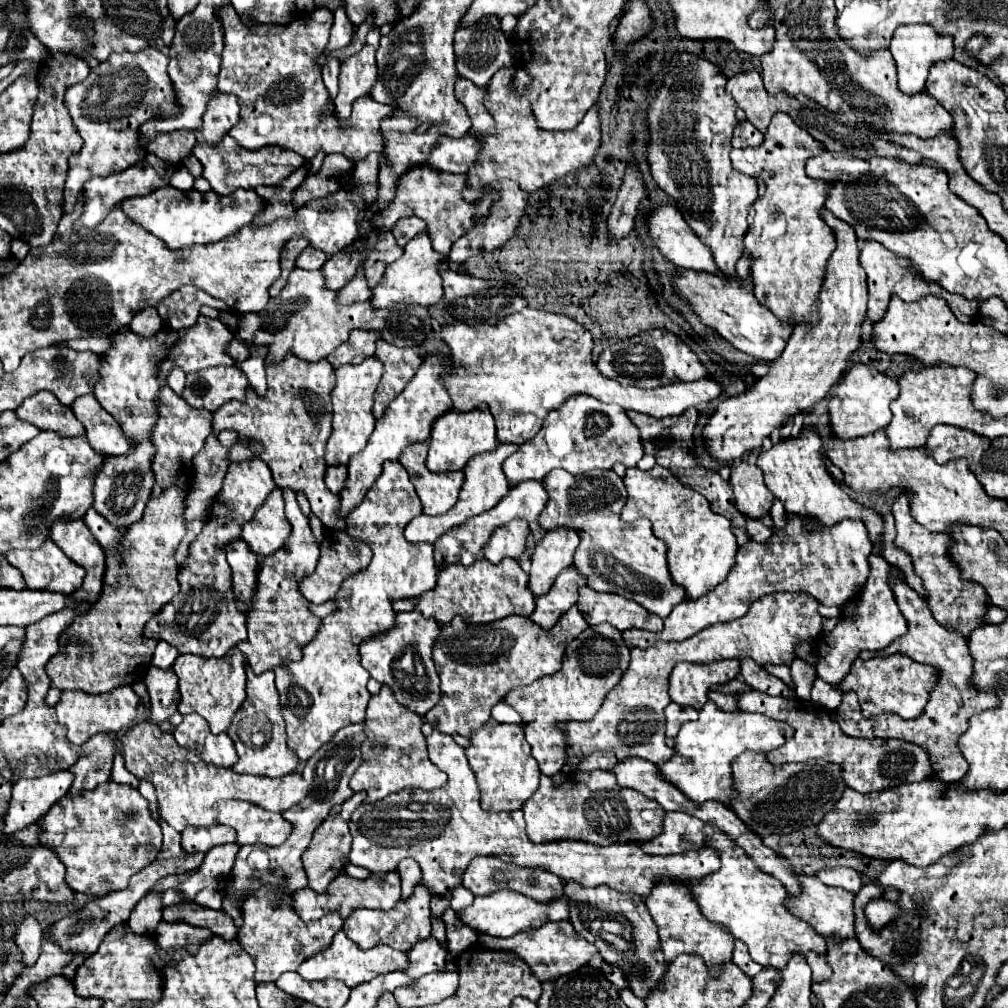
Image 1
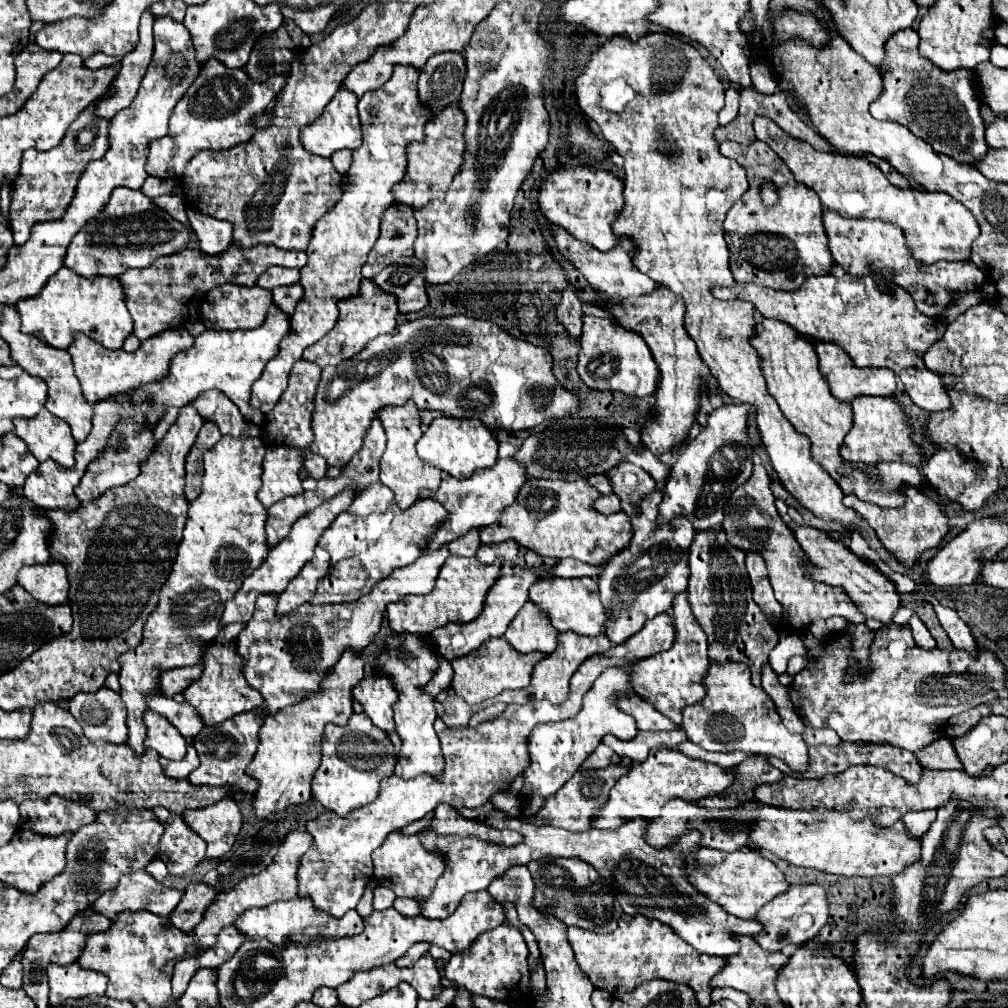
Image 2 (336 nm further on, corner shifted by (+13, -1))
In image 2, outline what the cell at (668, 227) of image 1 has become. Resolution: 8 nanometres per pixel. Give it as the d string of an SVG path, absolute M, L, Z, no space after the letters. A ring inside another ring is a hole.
M564 167L554 171L540 187L540 209L554 225L568 229L576 239L584 239L592 243L600 251L608 251L616 247L620 241L628 241L628 235L616 235L612 231L612 223L616 215L620 215L624 203L624 183L608 171L592 169L592 167Z

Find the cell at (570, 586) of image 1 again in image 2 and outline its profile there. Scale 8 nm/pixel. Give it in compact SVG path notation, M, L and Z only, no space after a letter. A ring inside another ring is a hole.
M526 601L518 615L510 621L504 637L522 653L542 651L550 655L558 645L558 631L552 627L548 615L532 601Z

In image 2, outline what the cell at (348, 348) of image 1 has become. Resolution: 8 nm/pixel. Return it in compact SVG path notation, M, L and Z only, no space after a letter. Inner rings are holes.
M364 279L360 285L360 293L356 297L342 299L338 303L338 309L340 309L340 317L338 317L336 327L324 339L320 339L318 343L314 343L312 347L308 347L304 351L306 361L312 361L320 367L338 365L340 361L350 359L352 355L360 353L378 335L392 333L396 329L398 299L396 299L396 295L390 295L384 289L380 289L372 279Z

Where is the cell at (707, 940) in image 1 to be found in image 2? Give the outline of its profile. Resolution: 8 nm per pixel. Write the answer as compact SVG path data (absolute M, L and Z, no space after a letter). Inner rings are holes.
M622 915L618 929L608 935L598 935L582 927L568 927L568 941L574 949L578 967L584 971L584 975L588 975L590 983L596 989L608 991L610 995L614 995L614 991L616 993L632 991L640 983L650 979L668 979L668 981L690 985L696 991L698 1003L708 1005L712 1003L710 981L728 963L726 957L712 957L698 953L676 931L672 931L672 927L656 919L648 919L644 915L634 915L634 917Z

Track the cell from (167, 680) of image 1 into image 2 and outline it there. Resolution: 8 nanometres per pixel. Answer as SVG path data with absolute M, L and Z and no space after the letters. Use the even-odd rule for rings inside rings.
M202 663L194 665L194 667L180 667L180 669L170 669L160 673L160 691L166 697L174 697L176 693L182 693L184 687L188 687L188 683L192 683L192 679L198 679L198 675L202 673Z

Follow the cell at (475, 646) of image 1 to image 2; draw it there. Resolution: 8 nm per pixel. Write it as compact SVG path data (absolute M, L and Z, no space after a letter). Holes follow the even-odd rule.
M492 637L486 643L482 643L482 647L452 659L452 669L454 669L454 679L452 679L452 689L456 691L458 697L462 697L466 703L470 705L478 705L486 699L496 697L500 691L506 689L522 689L530 683L532 679L532 669L544 659L546 655L540 651L532 651L526 653L522 657L520 651L512 649L510 643L504 637Z

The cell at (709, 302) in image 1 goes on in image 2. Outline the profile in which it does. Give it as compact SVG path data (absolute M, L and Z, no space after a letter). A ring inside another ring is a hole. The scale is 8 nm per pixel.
M554 225L554 237L558 241L560 253L580 269L580 273L586 277L586 281L596 291L604 293L606 297L610 297L610 299L628 299L628 297L634 297L634 295L648 295L656 289L656 283L652 283L652 279L648 279L648 275L640 273L638 267L634 265L632 255L636 251L636 245L632 241L618 243L610 251L598 251L590 243L572 237L568 231L564 231L562 227L556 227L556 225Z

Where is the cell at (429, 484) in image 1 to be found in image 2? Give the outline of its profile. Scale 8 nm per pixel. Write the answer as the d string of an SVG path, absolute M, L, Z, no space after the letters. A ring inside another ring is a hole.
M408 401L406 405L400 407L384 407L380 411L380 421L384 423L384 431L388 437L388 445L386 451L380 459L380 481L384 485L388 485L396 497L396 505L400 509L410 509L418 499L420 499L420 491L428 489L428 491L436 491L440 487L440 469L436 467L428 467L420 461L420 457L416 455L416 443L422 437L422 425L420 425L420 417L418 417L418 407Z

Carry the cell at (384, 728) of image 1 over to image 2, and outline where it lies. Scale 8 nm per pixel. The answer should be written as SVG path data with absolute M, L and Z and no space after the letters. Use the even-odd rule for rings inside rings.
M364 713L352 715L346 727L328 725L322 739L322 763L312 779L312 795L326 809L344 817L352 809L372 803L380 793L380 783L394 775L398 757L388 735Z

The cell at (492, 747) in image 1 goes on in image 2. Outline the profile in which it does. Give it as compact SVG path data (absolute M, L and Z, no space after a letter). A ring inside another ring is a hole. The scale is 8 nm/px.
M660 613L650 619L642 631L632 635L620 645L612 645L606 653L588 657L570 679L570 697L560 707L554 707L548 701L530 699L524 705L508 705L508 709L494 721L480 723L478 727L460 727L444 729L438 733L446 767L444 777L430 779L430 775L420 775L414 779L402 779L392 775L380 785L380 795L374 803L352 811L348 817L338 817L332 811L318 815L306 823L308 833L314 837L312 847L300 859L298 869L298 895L310 897L314 907L328 911L334 917L342 917L348 909L354 909L364 893L366 883L372 879L372 851L378 849L390 831L406 827L412 821L418 821L434 811L438 803L448 803L454 809L462 807L480 807L490 801L492 795L508 791L508 783L516 775L524 773L530 767L526 761L526 741L530 731L538 723L564 721L574 717L582 709L582 697L598 679L598 675L608 667L626 667L632 661L646 659L660 651L666 651L674 643L674 623L670 613Z

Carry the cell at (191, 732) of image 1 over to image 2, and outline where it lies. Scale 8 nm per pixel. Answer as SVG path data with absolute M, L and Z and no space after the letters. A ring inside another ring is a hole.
M190 743L190 745L188 745L188 753L186 753L186 757L184 757L184 759L180 759L180 761L162 759L160 763L162 763L164 773L166 773L168 777L184 779L184 777L188 777L188 775L190 775L190 773L200 765L200 759L198 759L198 751L196 751L196 749L194 749L194 745Z

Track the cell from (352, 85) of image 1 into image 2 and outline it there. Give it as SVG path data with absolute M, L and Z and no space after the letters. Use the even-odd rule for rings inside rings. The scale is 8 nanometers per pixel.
M340 87L338 93L334 95L334 99L326 105L324 113L316 121L302 127L302 133L300 133L302 145L310 153L322 155L322 157L330 157L338 149L356 149L356 147L360 147L360 121L358 121L356 103L358 103L358 97L352 91L348 91L346 87Z

